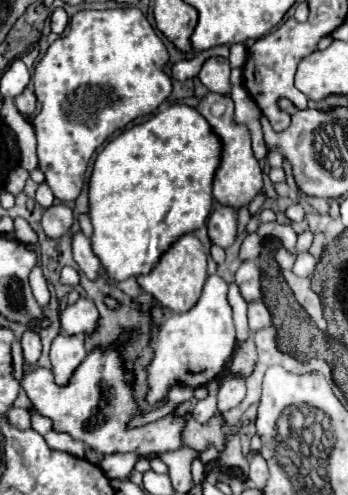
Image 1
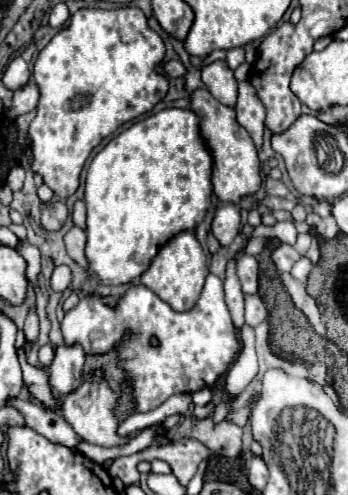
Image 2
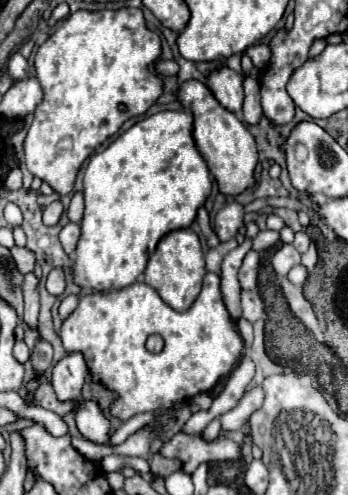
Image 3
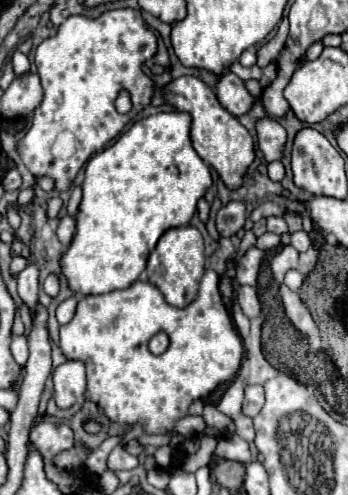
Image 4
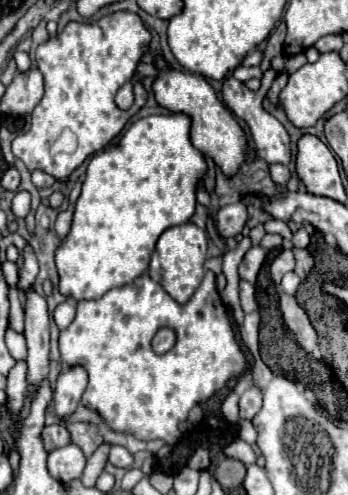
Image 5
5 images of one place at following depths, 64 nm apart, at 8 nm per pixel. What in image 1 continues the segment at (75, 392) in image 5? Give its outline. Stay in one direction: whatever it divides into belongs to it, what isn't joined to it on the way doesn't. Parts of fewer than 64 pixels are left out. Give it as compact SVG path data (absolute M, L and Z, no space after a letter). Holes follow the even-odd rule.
M56 336L50 350L54 382L58 386L66 386L72 372L82 364L84 358L86 348L82 336Z

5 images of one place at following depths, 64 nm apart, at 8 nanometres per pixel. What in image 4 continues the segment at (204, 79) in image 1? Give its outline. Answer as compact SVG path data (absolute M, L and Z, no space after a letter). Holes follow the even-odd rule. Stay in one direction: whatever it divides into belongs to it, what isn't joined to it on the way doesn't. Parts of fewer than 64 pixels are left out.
M228 72L224 76L218 78L218 84L216 84L216 96L220 100L220 104L232 112L234 116L242 116L242 114L248 114L254 104L260 100L260 96L252 96L246 88L244 88L244 82Z

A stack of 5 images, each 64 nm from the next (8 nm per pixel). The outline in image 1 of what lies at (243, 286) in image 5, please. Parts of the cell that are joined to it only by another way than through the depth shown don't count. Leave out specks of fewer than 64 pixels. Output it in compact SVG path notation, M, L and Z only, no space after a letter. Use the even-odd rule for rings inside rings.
M248 302L248 326L250 332L256 332L260 328L270 326L270 312L264 306L264 302Z

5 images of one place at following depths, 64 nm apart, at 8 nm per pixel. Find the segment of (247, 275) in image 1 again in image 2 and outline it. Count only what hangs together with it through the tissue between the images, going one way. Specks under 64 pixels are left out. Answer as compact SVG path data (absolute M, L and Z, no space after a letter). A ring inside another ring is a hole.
M244 254L238 262L238 278L244 294L258 292L258 260L250 254Z

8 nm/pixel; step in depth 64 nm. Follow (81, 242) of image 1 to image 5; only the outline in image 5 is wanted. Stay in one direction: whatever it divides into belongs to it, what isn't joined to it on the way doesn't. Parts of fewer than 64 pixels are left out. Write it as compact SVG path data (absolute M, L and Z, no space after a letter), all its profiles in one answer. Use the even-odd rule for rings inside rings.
M66 208L62 212L58 212L58 218L56 218L56 224L54 224L54 230L60 238L64 238L70 230L70 224L72 224L72 210Z

